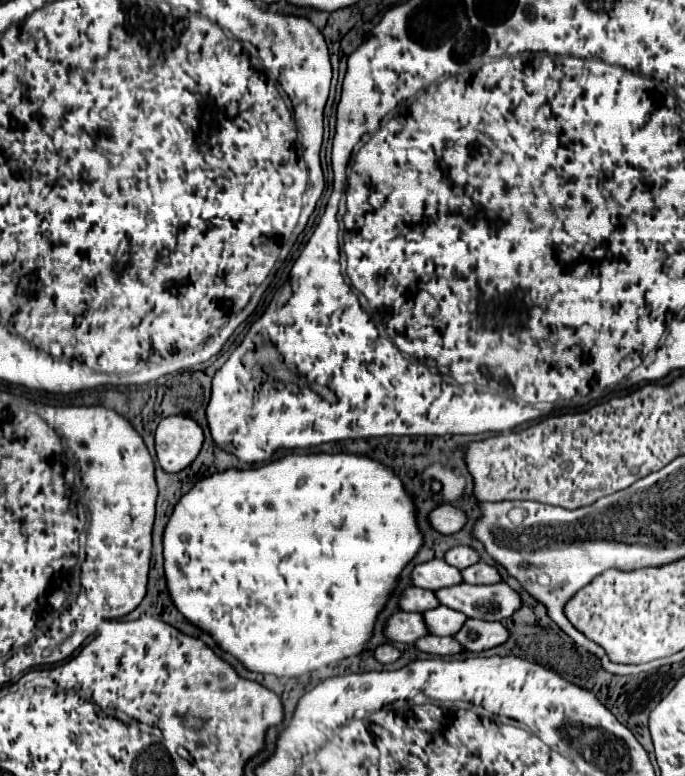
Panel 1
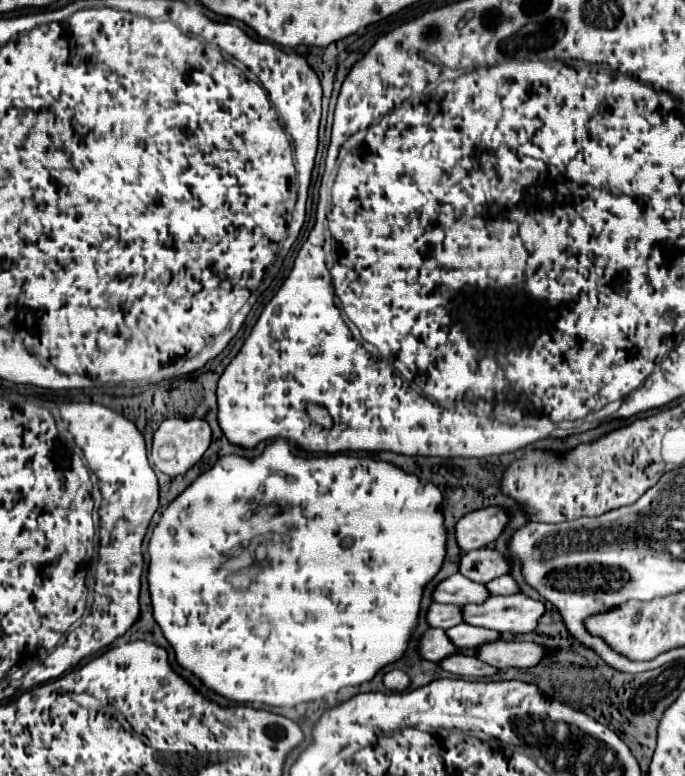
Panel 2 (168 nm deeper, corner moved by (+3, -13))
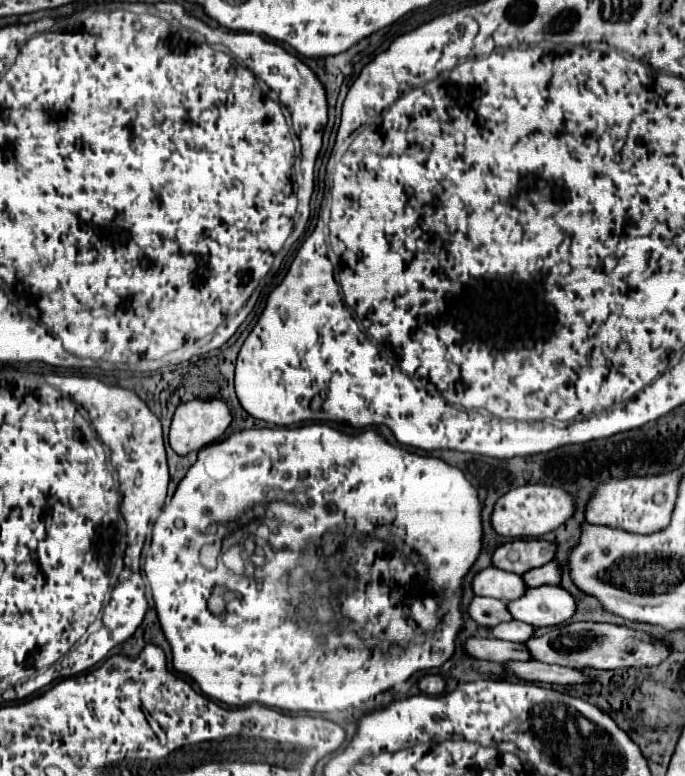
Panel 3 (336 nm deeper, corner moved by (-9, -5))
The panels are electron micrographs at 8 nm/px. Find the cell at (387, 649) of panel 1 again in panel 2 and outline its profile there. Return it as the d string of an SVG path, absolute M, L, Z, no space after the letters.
M394 669L394 671L390 671L390 673L384 675L384 685L386 685L390 691L404 691L404 689L408 689L408 685L410 685L410 677L408 677L404 671Z

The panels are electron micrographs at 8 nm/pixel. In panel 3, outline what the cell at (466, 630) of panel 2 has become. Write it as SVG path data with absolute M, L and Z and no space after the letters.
M508 621L508 623L498 623L494 627L488 627L490 635L496 639L506 639L506 641L526 641L528 637L532 637L534 627L520 623L520 621Z

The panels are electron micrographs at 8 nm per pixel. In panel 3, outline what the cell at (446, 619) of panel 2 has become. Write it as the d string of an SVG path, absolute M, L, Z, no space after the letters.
M478 595L472 597L466 611L482 627L496 625L496 623L512 619L510 613L506 613L506 603L498 601L498 599L490 599L490 597L478 597Z

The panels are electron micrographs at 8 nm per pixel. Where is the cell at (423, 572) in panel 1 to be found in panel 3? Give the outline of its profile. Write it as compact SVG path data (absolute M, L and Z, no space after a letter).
M486 567L474 575L472 591L474 595L494 597L500 601L512 601L514 597L520 597L526 591L526 585L520 575L506 573L494 567Z

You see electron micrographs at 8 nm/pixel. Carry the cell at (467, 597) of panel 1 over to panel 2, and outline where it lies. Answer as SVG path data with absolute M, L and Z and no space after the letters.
M518 593L508 597L490 597L480 605L466 605L462 611L468 625L494 629L498 633L530 633L538 627L546 607L542 601Z

